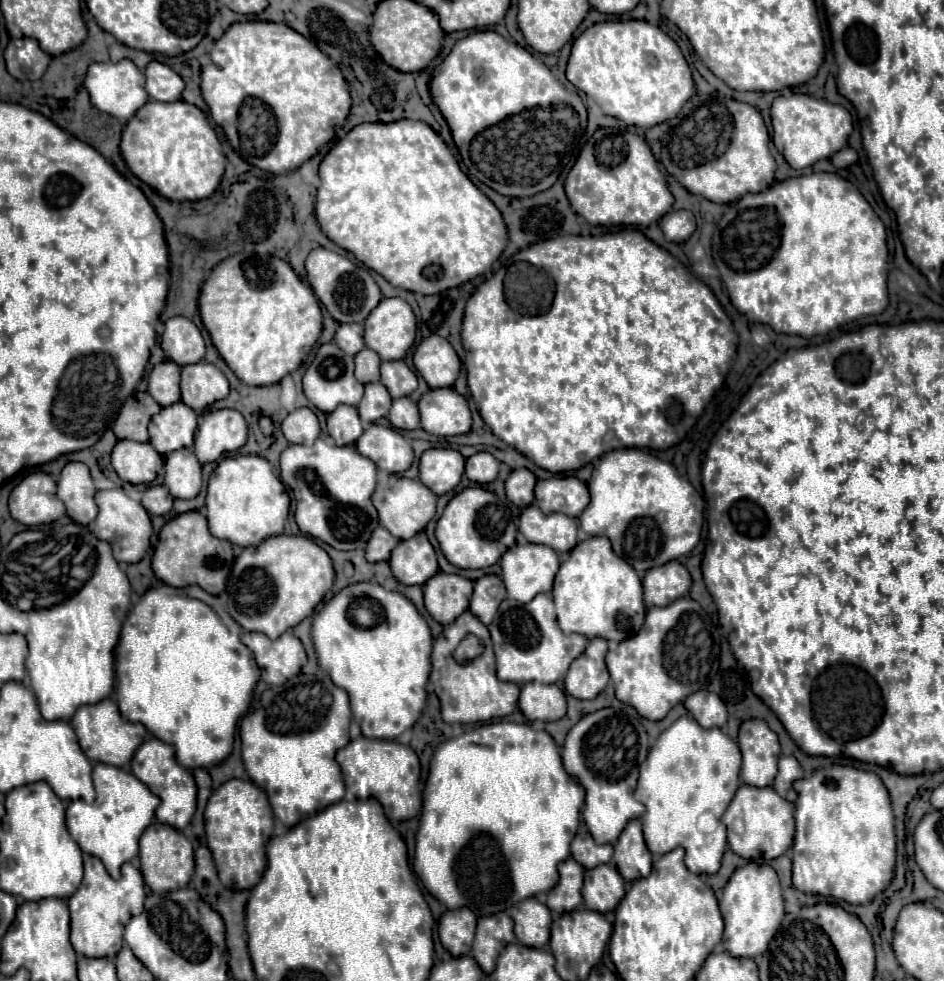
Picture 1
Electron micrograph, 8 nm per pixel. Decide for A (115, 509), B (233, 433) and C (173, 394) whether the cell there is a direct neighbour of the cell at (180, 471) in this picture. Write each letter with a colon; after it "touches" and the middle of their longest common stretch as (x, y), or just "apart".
A: apart
B: touches (196, 457)
C: apart

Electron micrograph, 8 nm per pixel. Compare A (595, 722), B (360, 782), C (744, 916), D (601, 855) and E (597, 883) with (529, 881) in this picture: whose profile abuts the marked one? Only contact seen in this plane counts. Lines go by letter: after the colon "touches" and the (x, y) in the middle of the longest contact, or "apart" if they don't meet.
A: touches (576, 780)
B: touches (421, 799)
C: apart
D: touches (572, 840)
E: apart

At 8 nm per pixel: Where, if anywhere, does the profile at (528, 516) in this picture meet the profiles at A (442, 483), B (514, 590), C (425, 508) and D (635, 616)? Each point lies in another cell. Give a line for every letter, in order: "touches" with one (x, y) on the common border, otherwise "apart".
A: apart
B: touches (543, 544)
C: apart
D: touches (574, 547)

